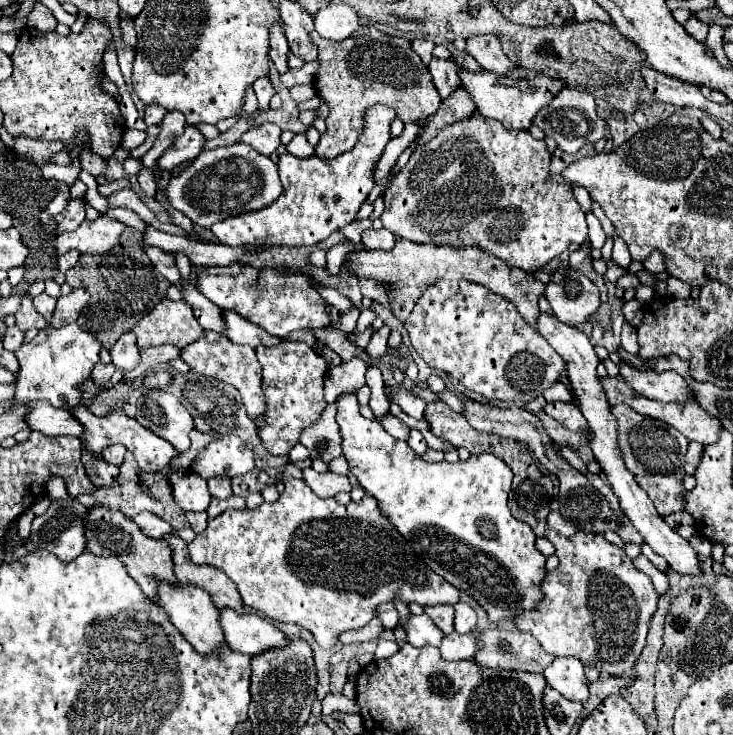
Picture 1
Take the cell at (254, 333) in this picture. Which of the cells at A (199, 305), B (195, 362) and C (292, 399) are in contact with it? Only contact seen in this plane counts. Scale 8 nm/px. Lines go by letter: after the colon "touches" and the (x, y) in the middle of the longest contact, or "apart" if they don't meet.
A: touches (225, 322)
B: touches (240, 344)
C: touches (270, 347)

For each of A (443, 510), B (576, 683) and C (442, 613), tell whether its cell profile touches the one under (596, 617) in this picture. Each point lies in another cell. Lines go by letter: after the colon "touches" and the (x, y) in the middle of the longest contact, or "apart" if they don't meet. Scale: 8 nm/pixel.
A: touches (539, 603)
B: touches (571, 656)
C: apart

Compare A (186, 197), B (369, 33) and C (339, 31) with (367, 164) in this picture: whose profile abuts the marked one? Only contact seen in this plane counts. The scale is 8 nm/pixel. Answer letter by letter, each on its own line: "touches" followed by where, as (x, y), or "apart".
A: touches (258, 208)
B: touches (361, 133)
C: apart

